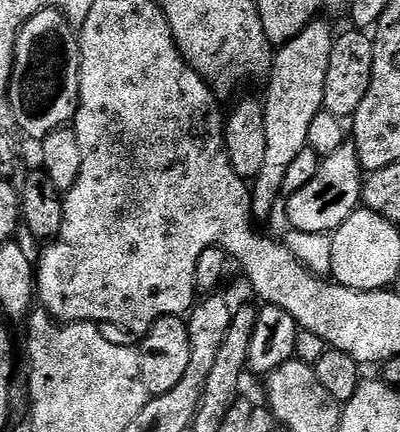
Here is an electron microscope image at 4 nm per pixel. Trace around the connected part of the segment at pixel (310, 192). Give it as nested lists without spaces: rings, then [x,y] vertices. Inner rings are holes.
[[[347,144],[336,148],[332,156],[322,160],[320,172],[316,172],[316,180],[311,180],[300,192],[289,195],[286,202],[286,218],[291,227],[300,232],[320,232],[333,235],[334,231],[362,206],[362,183],[364,171],[358,161],[357,148]]]

